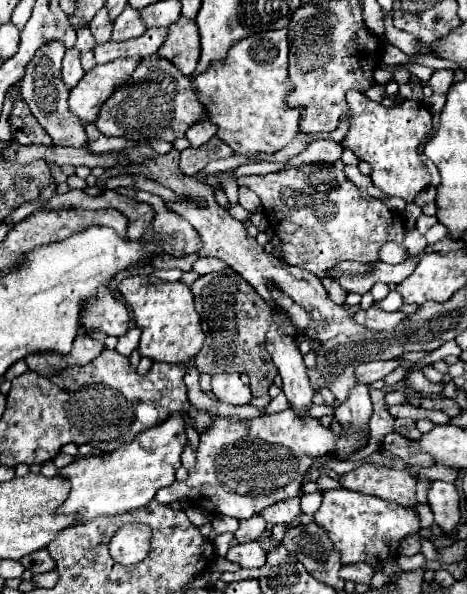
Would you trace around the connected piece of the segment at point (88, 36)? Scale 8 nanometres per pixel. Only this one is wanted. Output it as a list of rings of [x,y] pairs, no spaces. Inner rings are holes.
[[[77,24],[73,28],[77,30],[77,44],[75,44],[75,48],[81,50],[81,52],[93,50],[95,48],[95,38],[93,38],[93,34],[89,30],[89,24]]]

